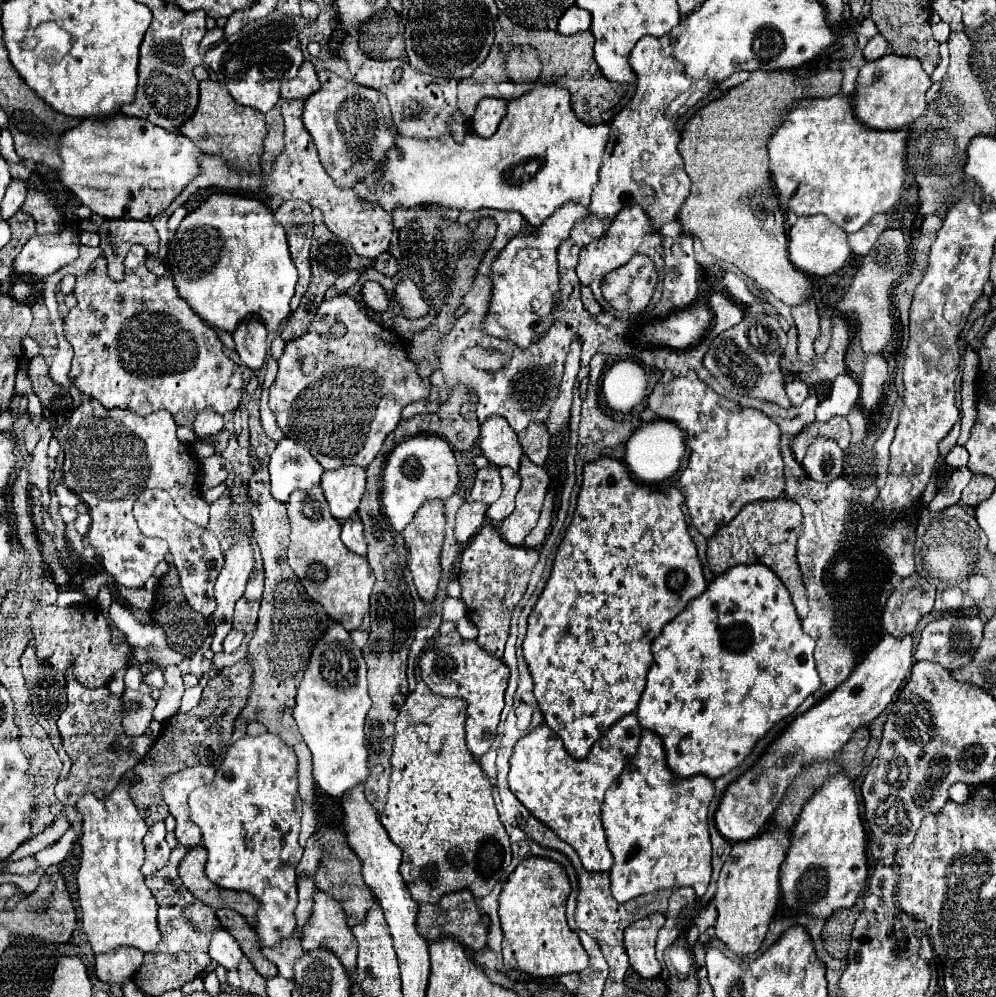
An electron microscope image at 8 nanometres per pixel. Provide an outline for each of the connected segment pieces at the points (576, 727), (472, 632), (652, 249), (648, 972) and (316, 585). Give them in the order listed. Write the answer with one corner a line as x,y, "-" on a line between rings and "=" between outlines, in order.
599,458
595,462
587,462
585,468
583,468
583,484
581,484
573,522
567,528
561,546
557,548
553,568
551,568
551,576
549,576
547,584
545,584
545,588
543,588
543,592
541,592
537,604
535,604
535,612
531,610
531,614
529,614
527,636
525,636
525,642
523,642
523,658
527,660
529,672
533,676
535,698
537,698
539,710
543,712
545,724
553,732
559,734
565,750
573,758
585,758
589,754
591,746
595,744
595,740
599,736
603,736
607,732
607,728
611,728
617,720
621,720
623,716
631,714
637,708
639,698
641,698
643,688
645,688
647,672
649,672
649,666
651,666
651,660
653,660
651,642
659,636
659,632
663,630
665,624
669,624
693,598
697,598
707,588
707,582
703,578
703,568
701,568
701,562
697,558
695,542
689,536
689,528
687,528
683,512
681,512
681,502
683,502
681,490
677,490
675,486
655,488
655,486
637,484
635,480
629,478
625,466
615,458
=
463,616
461,620
457,620
455,626
457,626
457,632
461,634
463,640
473,640
477,636
477,628
471,624
471,620
467,616
=
639,206
623,208
623,210
615,216
615,220
611,222
611,226
609,226
609,230
605,232
605,236
593,240
591,244
587,244
587,246
579,252
577,276
579,276
581,284
585,284
585,286
589,286
589,288
593,290
595,300
597,300
601,306
607,306
607,308
609,308
609,304
607,304
607,302
603,300
603,296
601,296
601,286
599,286
599,284
603,284
605,276
607,276
609,272
617,270
619,266
627,264
627,262
629,262
633,256
637,256
637,254
643,254
643,256
651,258
651,260
655,262
657,272
663,276
663,274
665,274
665,266
663,266
663,246
661,246
661,242
663,242
663,240
661,240
661,234
651,230
651,222
649,222
649,218
645,216
643,208
639,208
=
653,914
633,922
625,930
625,948
631,968
643,978
655,978
661,974
661,966
655,958
655,940
659,928
663,928
663,914
=
321,484
307,492
293,492
287,510
291,520
291,544
287,550
289,566
305,586
307,594
317,600
335,622
349,632
359,628
369,610
369,596
375,578
367,560
351,554
341,542
341,524
331,516

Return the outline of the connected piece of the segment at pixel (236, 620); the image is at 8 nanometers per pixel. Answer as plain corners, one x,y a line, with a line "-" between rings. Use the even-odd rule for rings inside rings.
241,598
235,604
235,616
233,616
233,628
239,632
251,632
255,622
257,622
257,612
259,612
259,602
247,602

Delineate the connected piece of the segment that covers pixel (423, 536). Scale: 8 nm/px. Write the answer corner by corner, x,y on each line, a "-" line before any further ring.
427,500
419,512
415,514
413,522
401,532
407,552
409,552
409,570
413,574
415,588
423,600
433,600
441,576
439,568
439,554
443,546
443,528
445,528
445,514
443,514
443,502
441,500

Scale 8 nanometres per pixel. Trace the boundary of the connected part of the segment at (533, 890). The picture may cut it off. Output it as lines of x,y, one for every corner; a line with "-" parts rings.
529,856
507,878
499,896
499,918
503,928
503,960
507,970
521,970
535,978
551,978
587,968
587,952
567,926
565,902
571,892
561,864
549,858

